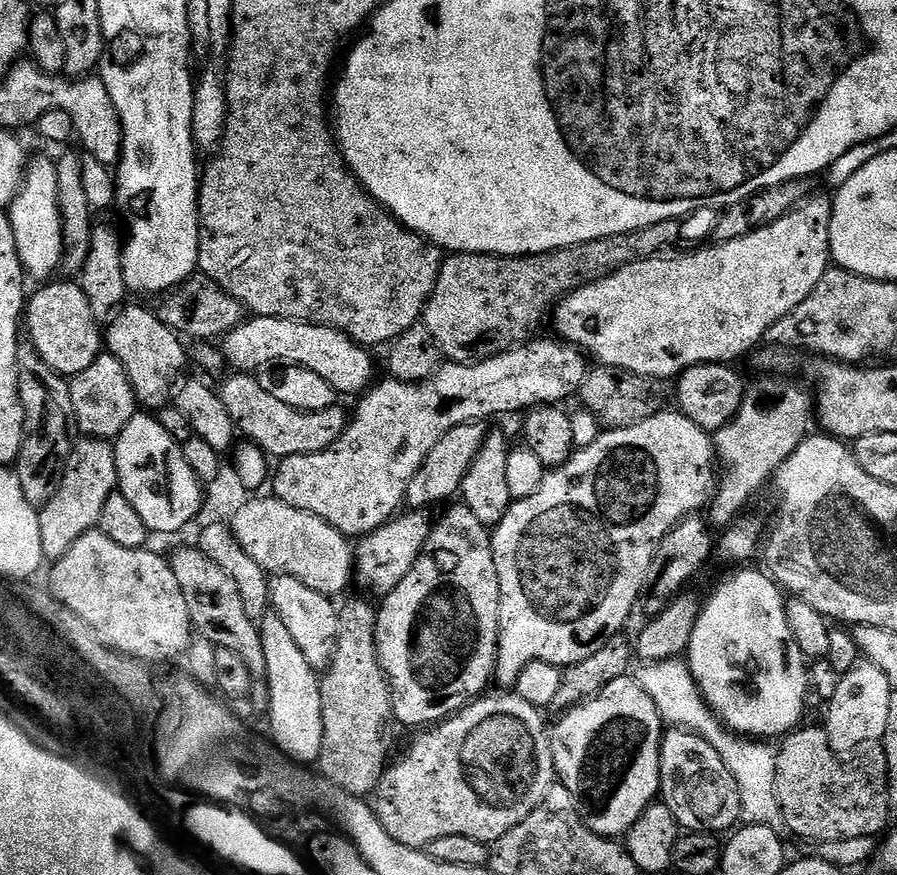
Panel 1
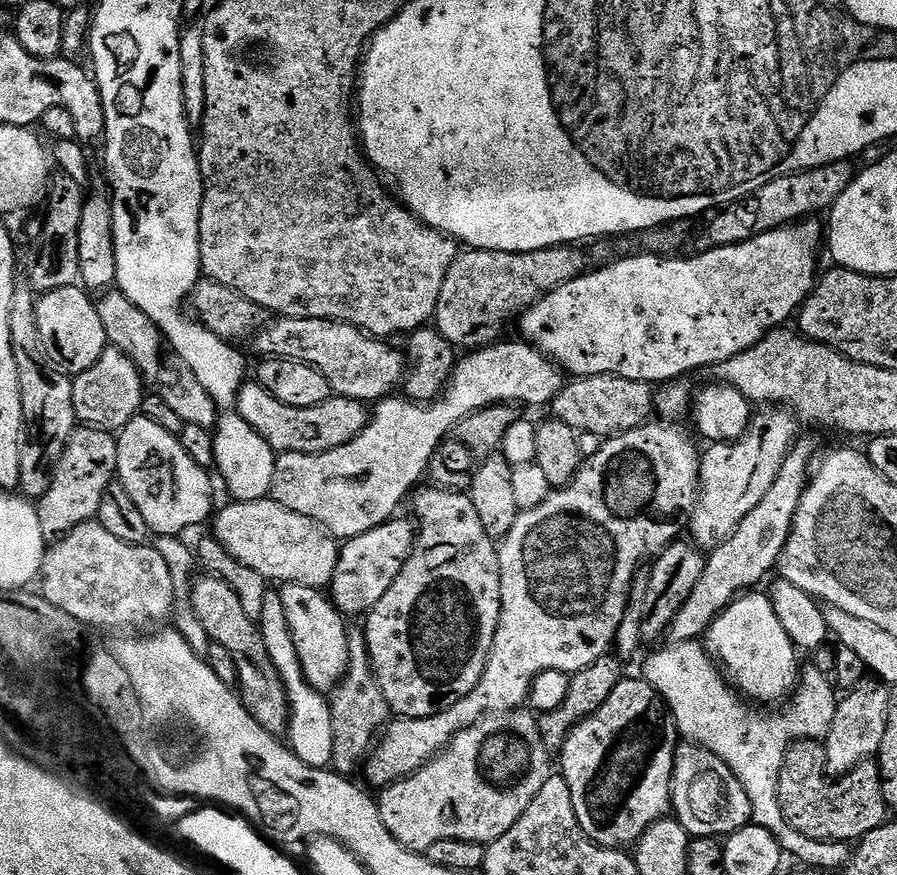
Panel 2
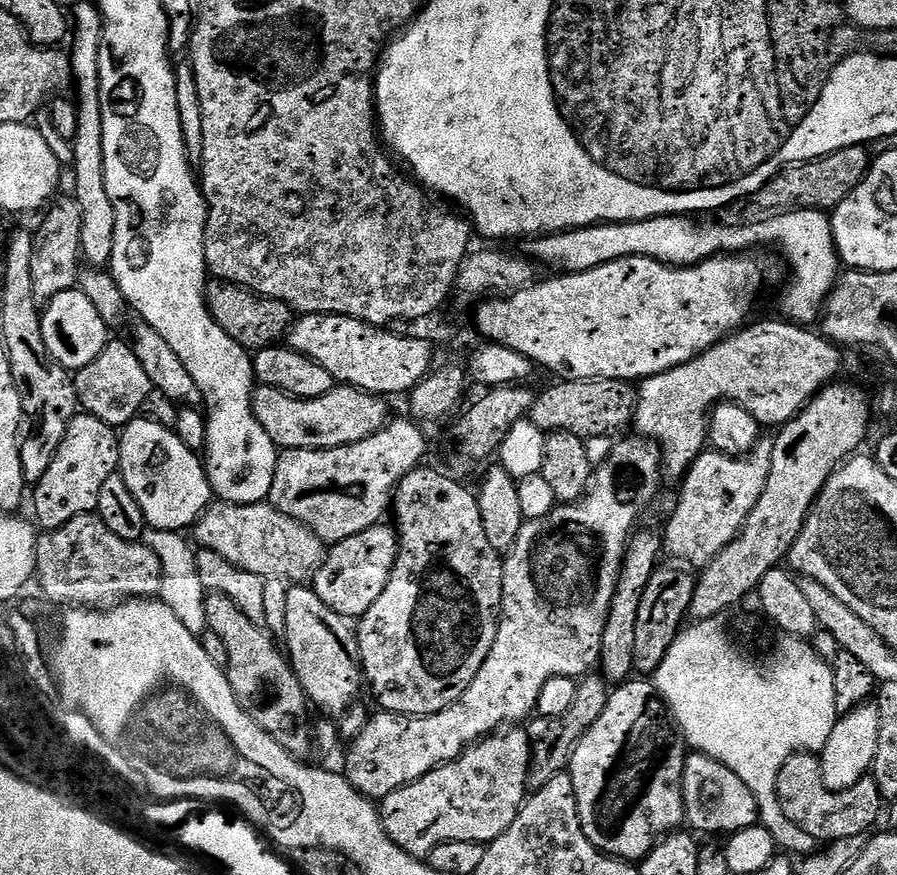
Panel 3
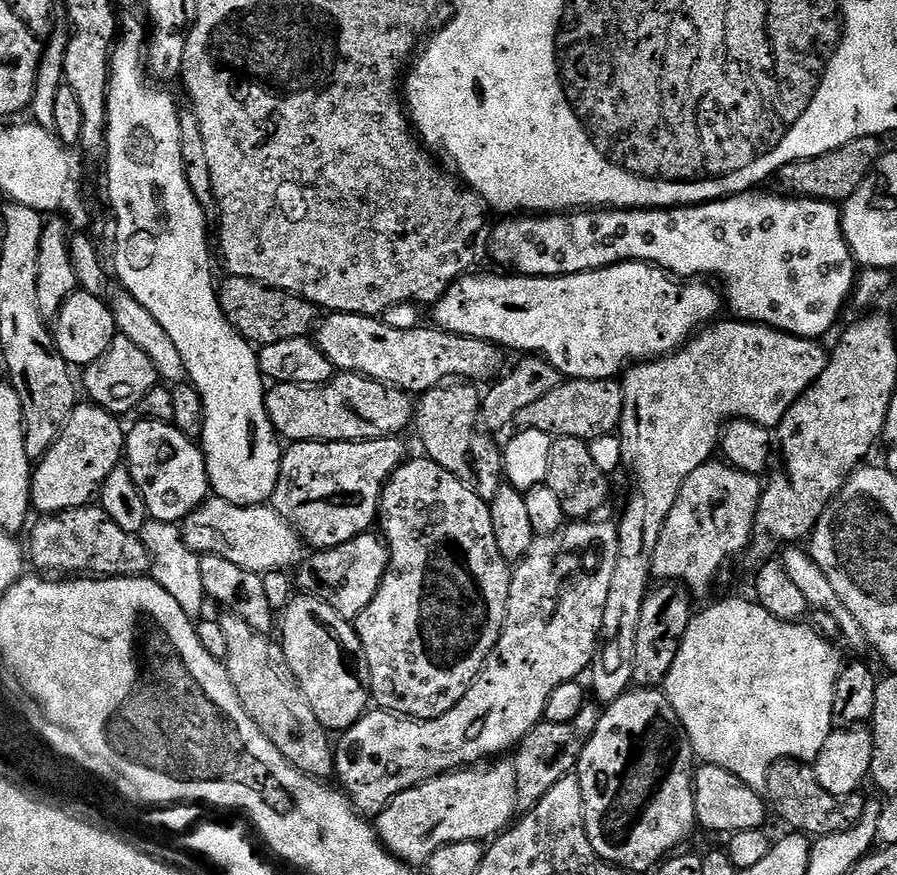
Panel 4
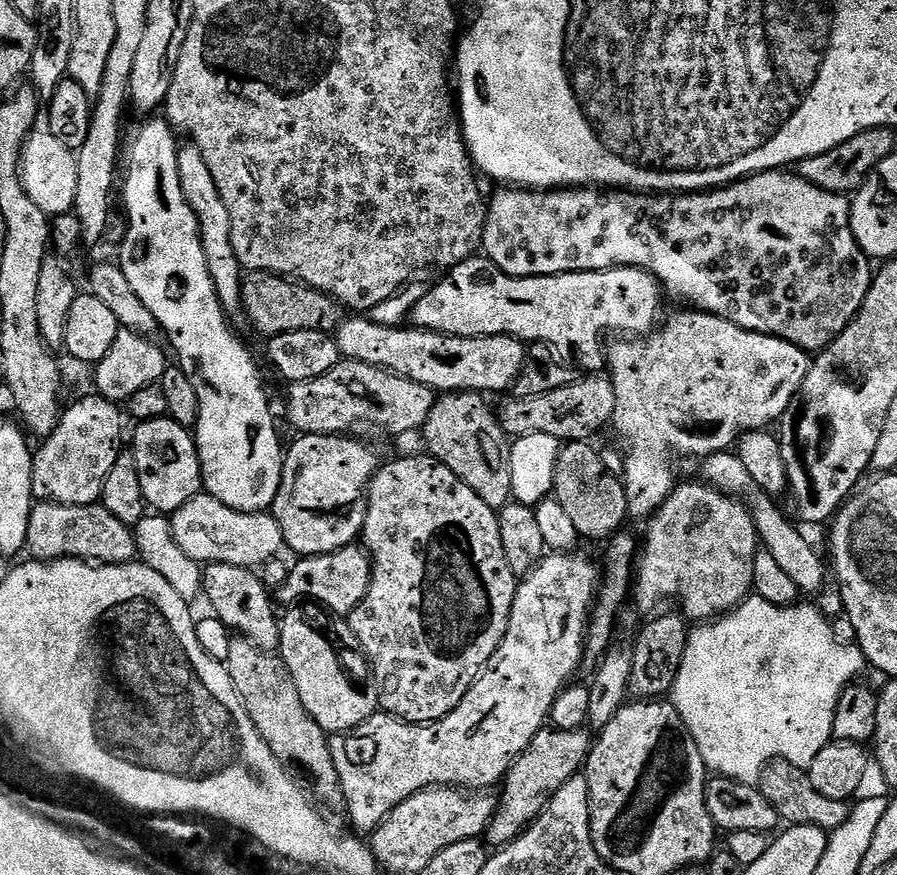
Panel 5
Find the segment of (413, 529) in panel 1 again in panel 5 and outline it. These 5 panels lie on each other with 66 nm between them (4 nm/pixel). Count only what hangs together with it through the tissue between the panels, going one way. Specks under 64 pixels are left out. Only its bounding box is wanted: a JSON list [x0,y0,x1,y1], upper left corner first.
[274,542,372,618]

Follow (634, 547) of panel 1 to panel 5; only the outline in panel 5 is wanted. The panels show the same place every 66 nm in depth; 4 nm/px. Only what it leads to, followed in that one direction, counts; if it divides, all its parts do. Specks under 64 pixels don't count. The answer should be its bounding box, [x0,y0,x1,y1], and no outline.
[328,551,602,834]

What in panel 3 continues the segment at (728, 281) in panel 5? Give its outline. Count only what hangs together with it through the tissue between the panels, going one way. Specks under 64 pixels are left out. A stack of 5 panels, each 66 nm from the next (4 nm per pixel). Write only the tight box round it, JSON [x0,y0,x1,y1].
[523,210,842,326]

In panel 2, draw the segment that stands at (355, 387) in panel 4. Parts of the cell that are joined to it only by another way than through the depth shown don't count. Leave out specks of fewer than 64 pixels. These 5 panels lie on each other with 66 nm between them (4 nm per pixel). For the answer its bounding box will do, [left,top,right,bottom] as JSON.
[236,382,369,454]

